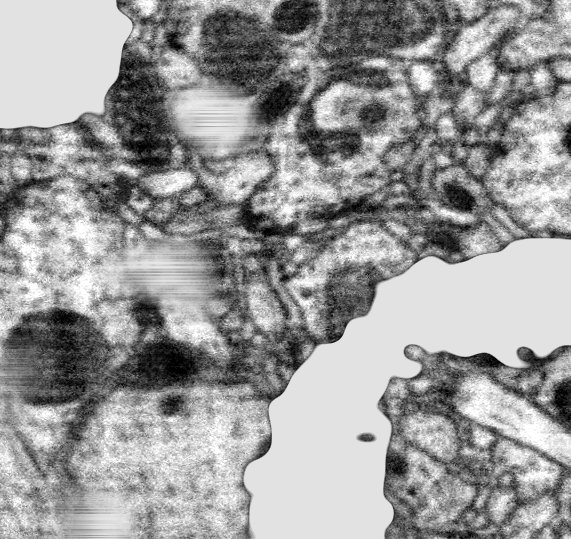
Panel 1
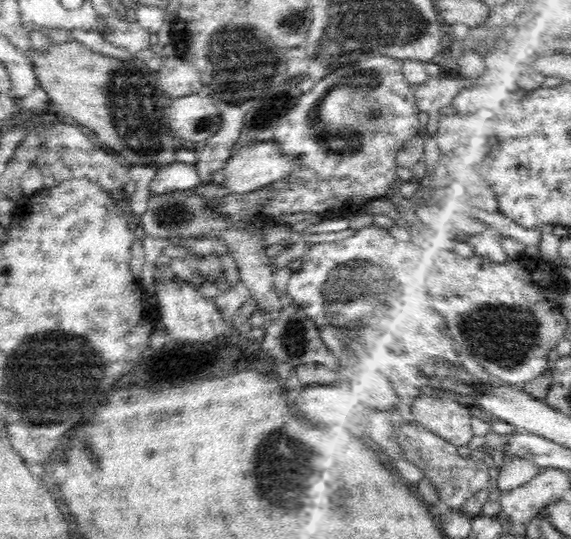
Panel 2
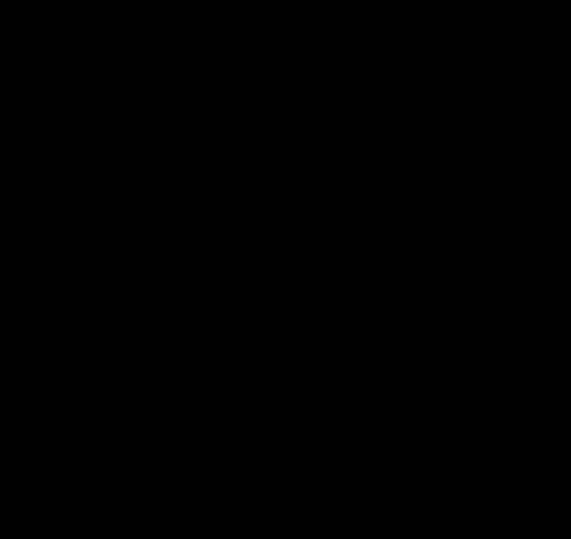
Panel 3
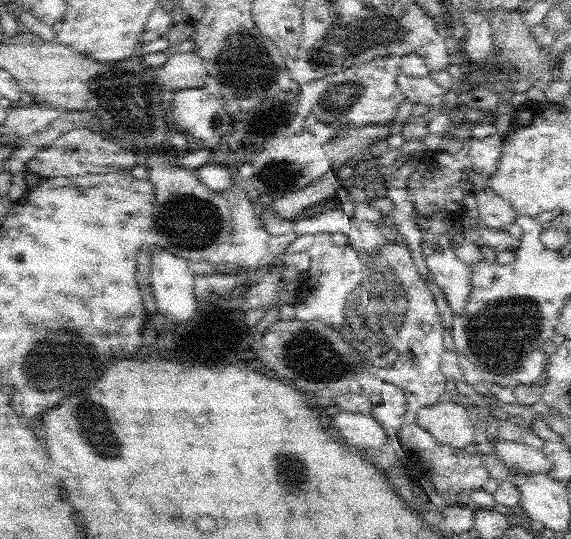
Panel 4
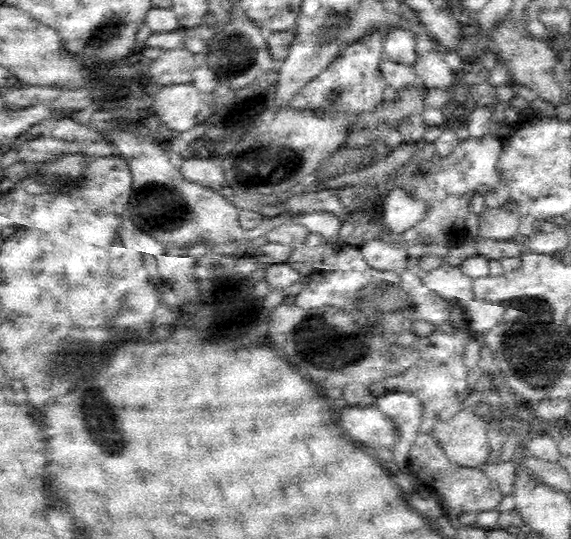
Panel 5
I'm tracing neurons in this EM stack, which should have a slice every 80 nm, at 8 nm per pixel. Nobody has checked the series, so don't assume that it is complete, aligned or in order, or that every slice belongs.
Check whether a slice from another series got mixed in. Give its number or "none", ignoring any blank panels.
none

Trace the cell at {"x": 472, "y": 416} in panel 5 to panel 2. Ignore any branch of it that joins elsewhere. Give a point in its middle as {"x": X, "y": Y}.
{"x": 446, "y": 418}

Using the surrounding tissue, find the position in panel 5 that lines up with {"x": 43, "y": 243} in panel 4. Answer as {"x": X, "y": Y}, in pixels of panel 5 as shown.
{"x": 56, "y": 241}

